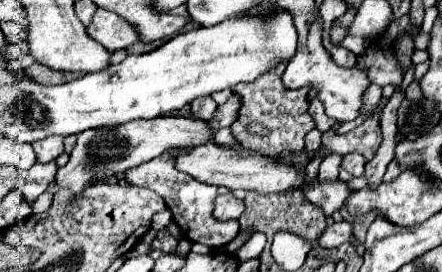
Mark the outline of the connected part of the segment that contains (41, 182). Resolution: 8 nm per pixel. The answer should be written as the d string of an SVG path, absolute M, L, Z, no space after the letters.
M35 163L27 171L27 181L25 181L25 187L23 187L23 195L29 201L39 197L55 181L55 173L57 173L57 165L55 163L45 163L45 165Z

